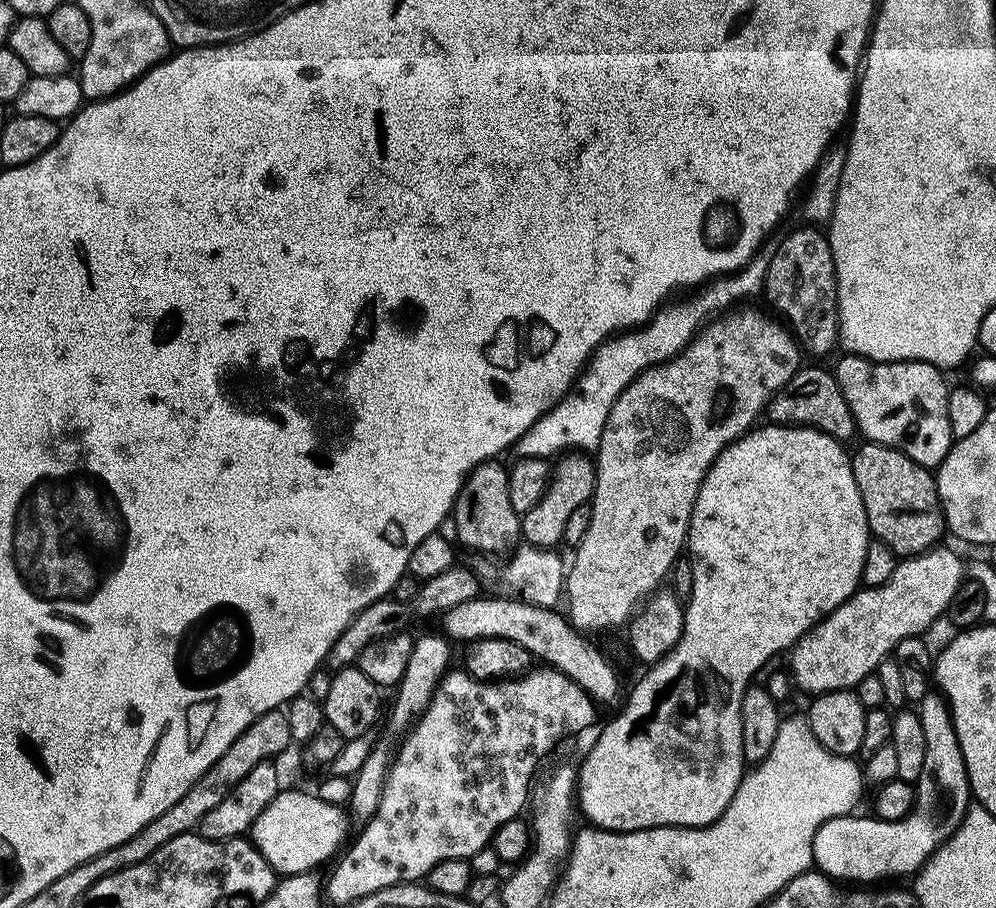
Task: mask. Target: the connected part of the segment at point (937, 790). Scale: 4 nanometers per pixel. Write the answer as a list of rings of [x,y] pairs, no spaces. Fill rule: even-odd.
[[[930,694],[919,705],[918,714],[926,730],[926,766],[922,778],[915,785],[916,807],[906,819],[898,822],[879,818],[867,820],[861,814],[853,814],[845,816],[842,824],[839,820],[831,820],[822,826],[814,842],[815,867],[831,880],[841,879],[840,827],[844,827],[843,883],[848,886],[880,886],[883,880],[915,877],[968,817],[974,797],[968,785],[968,767],[948,701],[943,695]]]

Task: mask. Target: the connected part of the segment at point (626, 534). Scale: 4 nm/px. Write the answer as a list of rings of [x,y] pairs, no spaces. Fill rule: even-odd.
[[[744,310],[733,311],[731,314],[709,323],[700,335],[689,344],[687,350],[681,356],[676,357],[671,364],[659,364],[656,368],[651,368],[648,372],[642,373],[625,390],[622,398],[618,398],[614,410],[610,410],[610,418],[606,422],[606,430],[602,434],[600,450],[594,460],[596,465],[596,492],[592,495],[590,505],[592,510],[590,530],[586,530],[586,538],[575,549],[576,561],[573,564],[571,562],[570,571],[566,576],[566,604],[568,602],[568,608],[572,611],[570,623],[572,627],[583,634],[608,632],[611,628],[622,627],[621,629],[623,629],[637,615],[641,605],[665,587],[664,579],[671,574],[672,567],[675,566],[676,559],[680,556],[680,551],[682,553],[685,551],[688,542],[688,531],[692,525],[694,506],[698,502],[698,494],[702,490],[714,462],[718,462],[720,455],[729,446],[735,444],[743,436],[747,436],[761,423],[772,399],[776,397],[778,392],[787,387],[788,383],[802,368],[802,363],[800,363],[800,356],[802,357],[801,346],[797,343],[793,333],[779,319],[771,318],[772,320],[767,320],[766,317],[759,316],[756,312],[740,311]]]

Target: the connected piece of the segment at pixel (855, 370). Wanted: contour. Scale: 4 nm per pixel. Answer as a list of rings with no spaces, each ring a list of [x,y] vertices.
[[[851,354],[843,358],[834,367],[834,375],[856,419],[859,435],[884,448],[898,449],[923,468],[939,469],[954,443],[945,373],[932,364],[879,364]]]

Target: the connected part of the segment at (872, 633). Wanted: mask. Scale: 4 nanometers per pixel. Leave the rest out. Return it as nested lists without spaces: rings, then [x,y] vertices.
[[[937,546],[923,556],[901,559],[890,582],[857,592],[807,632],[790,653],[790,675],[795,687],[809,692],[812,698],[854,690],[862,678],[879,673],[880,665],[903,640],[923,637],[935,620],[944,620],[966,584],[965,558],[944,547]]]

